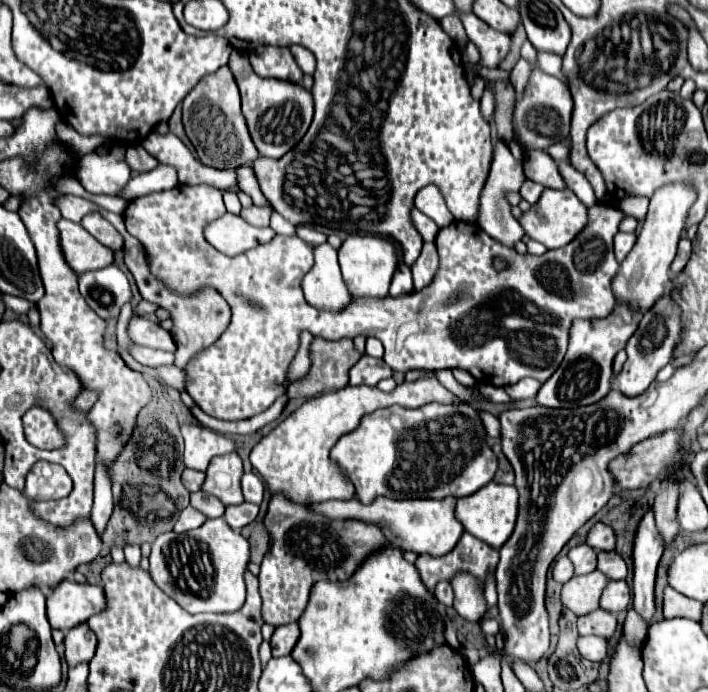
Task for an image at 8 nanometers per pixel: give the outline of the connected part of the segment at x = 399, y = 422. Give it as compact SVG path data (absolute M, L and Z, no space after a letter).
M430 403L418 409L404 409L404 407L390 407L380 409L370 415L364 415L360 427L344 435L332 449L332 459L340 463L344 471L348 471L350 481L356 487L356 497L362 503L370 503L374 497L388 495L418 495L418 497L432 497L432 499L444 499L444 497L456 497L456 495L472 495L480 487L488 485L496 471L498 471L498 459L492 453L490 445L486 443L486 429L482 419L478 417L478 411L468 403Z

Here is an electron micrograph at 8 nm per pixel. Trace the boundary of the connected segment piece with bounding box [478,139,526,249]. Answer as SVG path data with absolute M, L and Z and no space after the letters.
M496 141L494 143L494 159L492 159L492 169L486 181L486 187L482 189L482 197L480 197L480 213L478 213L478 225L496 241L500 241L504 247L514 249L514 245L526 235L522 225L514 219L512 215L512 205L506 199L508 191L520 191L522 183L526 181L522 167L518 165L518 161L512 157L508 145L504 141Z

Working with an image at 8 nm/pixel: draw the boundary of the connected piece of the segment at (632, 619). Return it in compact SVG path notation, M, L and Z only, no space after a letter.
M630 609L628 615L626 615L626 621L624 621L624 637L628 639L628 643L634 643L636 645L644 645L644 639L646 639L646 633L648 633L648 627L644 621L640 621L642 617Z

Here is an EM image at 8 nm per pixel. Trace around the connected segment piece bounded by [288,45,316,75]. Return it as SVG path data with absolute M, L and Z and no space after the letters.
M290 45L288 49L290 49L292 57L296 59L298 67L302 67L302 73L304 73L304 75L314 75L314 71L316 71L316 61L314 61L314 55L312 55L308 49L300 47L300 45Z

